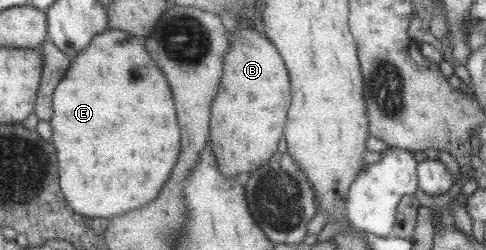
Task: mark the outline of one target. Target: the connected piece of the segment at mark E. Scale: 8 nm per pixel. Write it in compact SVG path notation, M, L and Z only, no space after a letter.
M106 29L100 34L94 35L88 46L81 50L72 58L70 66L66 69L64 76L58 81L54 87L51 96L52 116L49 123L51 126L52 146L56 150L56 158L58 158L58 176L60 176L59 190L68 204L69 208L88 218L104 218L110 219L116 214L128 212L132 208L138 208L142 204L146 204L148 200L156 198L160 186L164 184L164 180L168 178L176 158L178 158L178 142L180 142L180 130L176 126L176 116L174 116L174 106L172 106L173 96L165 79L164 73L160 67L154 62L154 59L148 54L146 47L142 43L142 39L132 36L121 29Z

